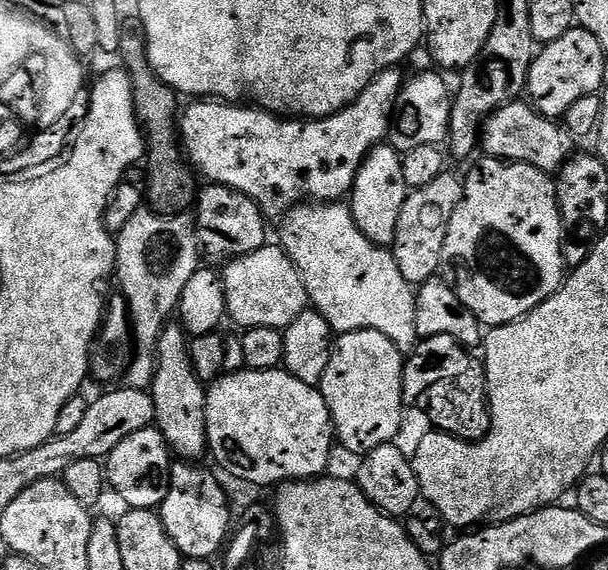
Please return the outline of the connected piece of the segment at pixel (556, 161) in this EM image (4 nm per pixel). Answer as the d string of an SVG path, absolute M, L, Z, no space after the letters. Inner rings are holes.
M514 102L505 104L497 112L492 112L488 120L485 121L479 137L479 148L486 157L495 160L508 160L518 164L530 164L532 168L538 168L540 172L556 174L561 167L569 161L569 157L574 155L574 137L569 135L569 131L563 127L556 119L541 115L532 103Z

